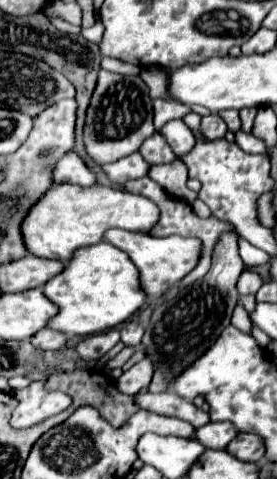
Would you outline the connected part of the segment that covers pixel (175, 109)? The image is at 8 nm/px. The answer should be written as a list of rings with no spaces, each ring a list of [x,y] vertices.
[[[153,100],[153,114],[155,114],[153,122],[155,122],[157,130],[161,130],[167,122],[171,122],[175,118],[183,118],[189,112],[191,112],[191,108],[185,104],[175,104],[169,100]]]

